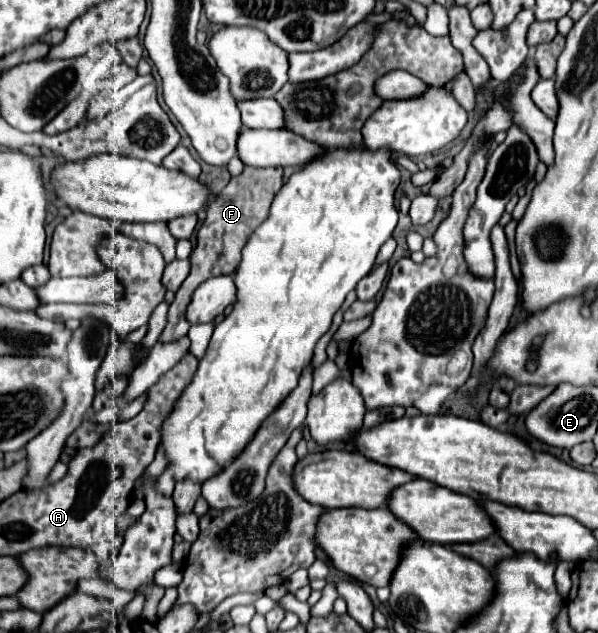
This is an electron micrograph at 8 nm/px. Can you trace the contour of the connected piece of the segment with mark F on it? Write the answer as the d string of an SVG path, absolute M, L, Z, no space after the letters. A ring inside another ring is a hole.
M246 166L244 172L238 178L232 178L228 186L218 194L218 198L210 204L208 216L198 230L198 244L190 256L192 270L190 276L182 282L180 290L176 292L174 302L170 304L168 310L168 322L166 328L162 330L158 342L176 342L182 336L188 334L188 320L186 320L186 306L190 304L192 292L208 278L212 276L222 276L222 274L234 274L238 264L240 264L240 252L250 238L250 234L266 220L272 198L276 192L282 188L282 168L252 168Z

